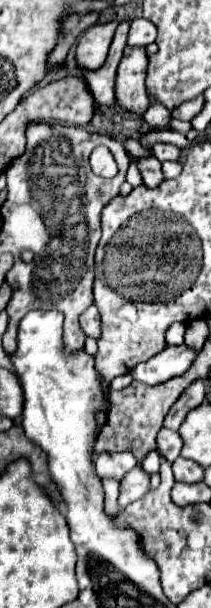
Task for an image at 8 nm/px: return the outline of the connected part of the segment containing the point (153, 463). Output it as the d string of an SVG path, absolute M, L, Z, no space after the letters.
M153 450L147 454L147 456L143 461L142 467L147 473L150 473L150 474L159 472L160 456L156 452L156 450Z

